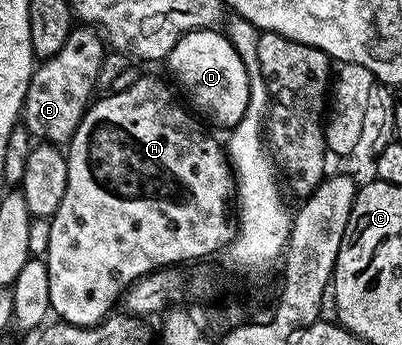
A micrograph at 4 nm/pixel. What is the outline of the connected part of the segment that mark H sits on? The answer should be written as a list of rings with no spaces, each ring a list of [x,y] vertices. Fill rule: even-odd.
[[[143,77],[140,81],[132,83],[128,89],[120,93],[108,92],[103,98],[92,100],[83,113],[77,131],[71,136],[66,146],[65,154],[68,165],[68,182],[65,183],[64,198],[60,206],[49,220],[49,245],[45,262],[49,275],[49,303],[50,312],[60,321],[67,321],[70,325],[80,325],[86,329],[99,325],[120,304],[123,293],[135,281],[156,269],[167,266],[178,266],[180,263],[191,263],[194,257],[207,257],[219,248],[230,246],[236,232],[233,224],[233,198],[237,193],[235,175],[231,162],[225,152],[221,141],[210,137],[181,106],[175,102],[175,97],[159,81],[151,77]]]

